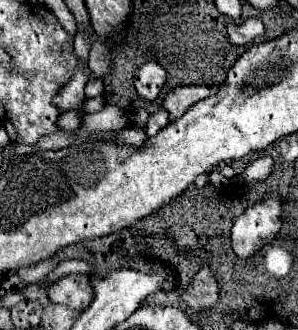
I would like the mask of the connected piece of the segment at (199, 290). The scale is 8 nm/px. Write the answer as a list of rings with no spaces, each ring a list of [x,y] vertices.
[[[208,266],[200,268],[198,274],[194,276],[192,284],[186,288],[182,300],[192,308],[192,310],[204,310],[216,304],[218,300],[218,286],[214,280],[214,274]]]

